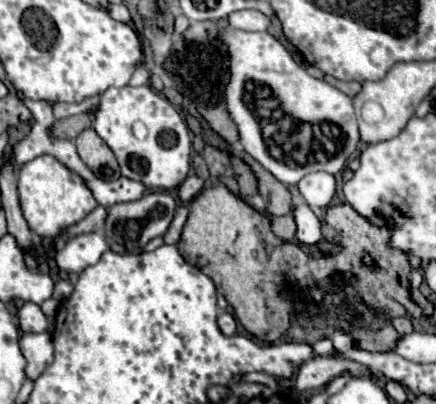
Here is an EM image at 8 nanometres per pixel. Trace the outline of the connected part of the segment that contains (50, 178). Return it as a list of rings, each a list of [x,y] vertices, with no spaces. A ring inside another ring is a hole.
[[[40,155],[20,169],[18,195],[28,227],[46,239],[62,235],[68,227],[80,223],[92,209],[98,207],[98,201],[96,197],[92,197],[88,183],[80,175],[74,175],[52,155]]]

